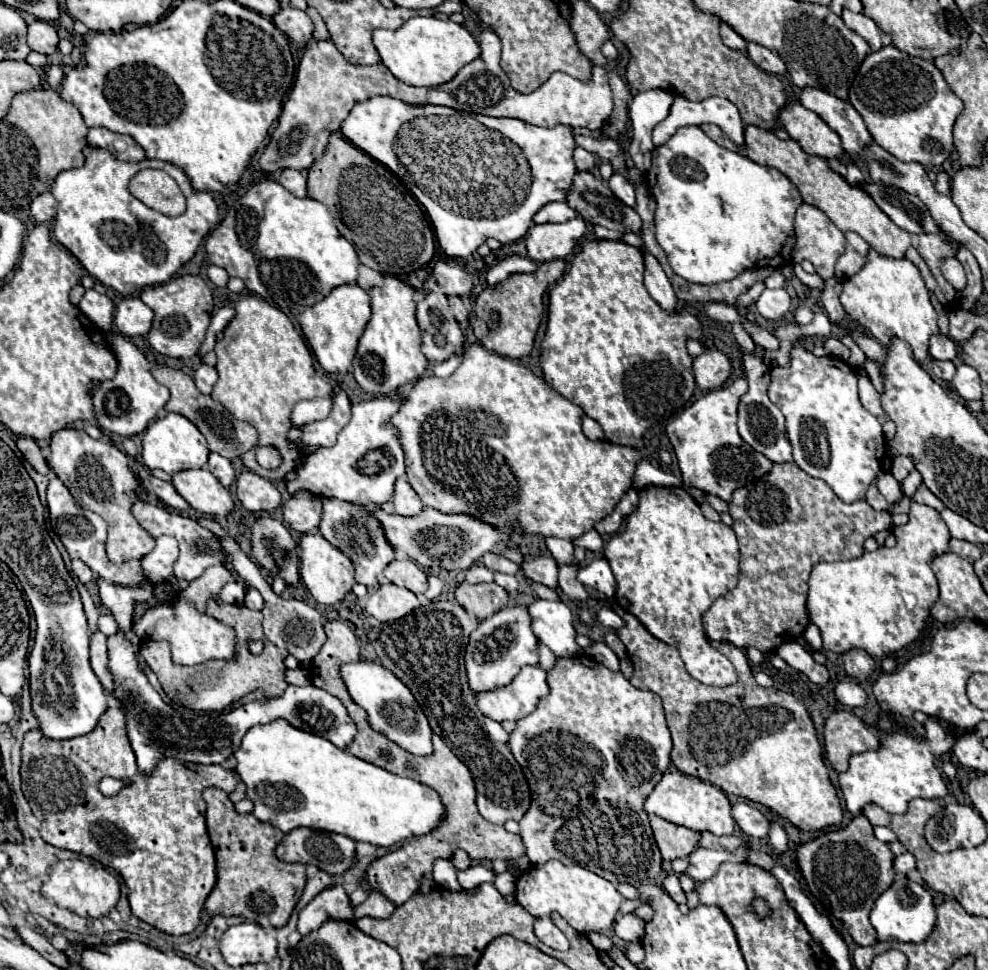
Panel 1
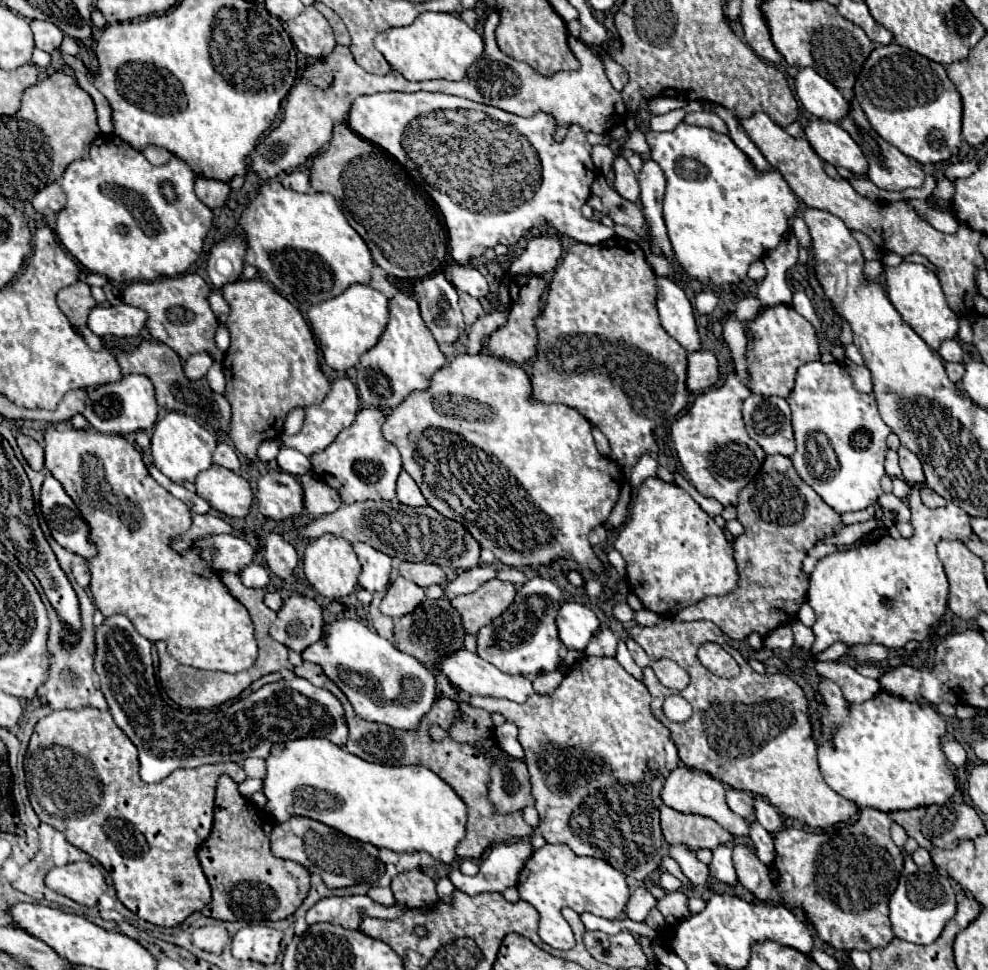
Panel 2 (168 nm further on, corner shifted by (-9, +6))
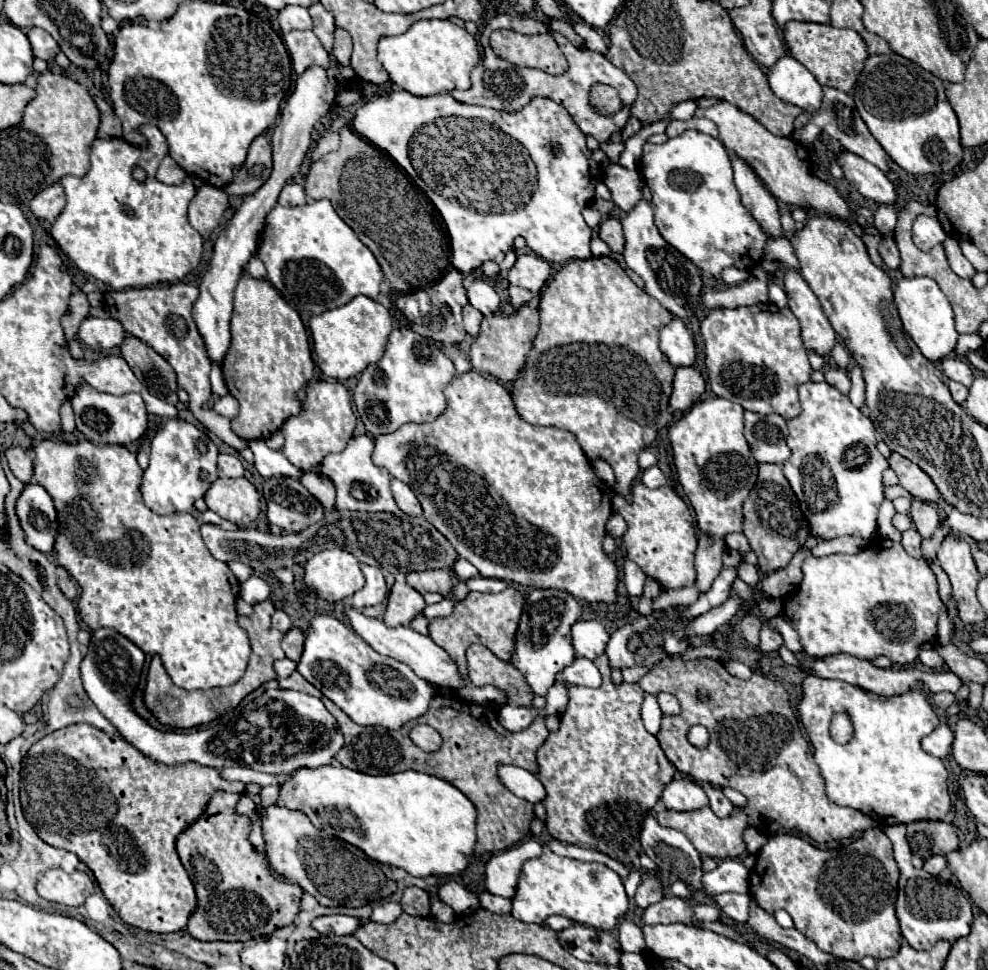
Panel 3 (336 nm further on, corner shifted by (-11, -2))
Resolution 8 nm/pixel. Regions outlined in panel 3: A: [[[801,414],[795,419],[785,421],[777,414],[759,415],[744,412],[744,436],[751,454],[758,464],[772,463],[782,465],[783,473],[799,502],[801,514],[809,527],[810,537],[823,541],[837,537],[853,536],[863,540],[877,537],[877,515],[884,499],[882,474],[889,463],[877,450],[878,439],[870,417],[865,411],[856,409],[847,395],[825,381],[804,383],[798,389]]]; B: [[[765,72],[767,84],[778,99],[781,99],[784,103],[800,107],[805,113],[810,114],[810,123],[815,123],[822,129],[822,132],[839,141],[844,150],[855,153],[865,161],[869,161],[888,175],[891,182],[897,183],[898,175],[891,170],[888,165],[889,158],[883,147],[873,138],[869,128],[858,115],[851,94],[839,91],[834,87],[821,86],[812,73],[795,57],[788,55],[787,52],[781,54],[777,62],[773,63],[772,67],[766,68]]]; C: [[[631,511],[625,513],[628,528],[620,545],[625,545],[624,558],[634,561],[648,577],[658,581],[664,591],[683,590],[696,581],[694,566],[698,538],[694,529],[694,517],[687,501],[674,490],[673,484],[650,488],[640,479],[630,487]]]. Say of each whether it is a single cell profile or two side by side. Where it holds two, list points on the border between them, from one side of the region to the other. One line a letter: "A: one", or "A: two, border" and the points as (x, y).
A: two, border (788, 421), (786, 423), (788, 431), (786, 446), (790, 450), (790, 454), (782, 464)
B: two, border (822, 86), (820, 106), (810, 114)
C: one

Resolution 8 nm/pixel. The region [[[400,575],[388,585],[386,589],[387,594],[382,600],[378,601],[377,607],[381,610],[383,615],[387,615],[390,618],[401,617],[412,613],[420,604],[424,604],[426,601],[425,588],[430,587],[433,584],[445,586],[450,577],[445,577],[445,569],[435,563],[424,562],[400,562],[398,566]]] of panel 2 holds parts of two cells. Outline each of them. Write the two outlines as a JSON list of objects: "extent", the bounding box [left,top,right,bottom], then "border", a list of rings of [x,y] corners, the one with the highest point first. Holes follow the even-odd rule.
[{"extent":[399,562,450,590],"border":[[[400,562],[399,573],[405,579],[417,583],[425,590],[433,584],[445,586],[450,577],[445,577],[445,569],[435,563],[424,562]]]},{"extent":[377,574,426,618],"border":[[[401,574],[388,585],[387,594],[378,601],[377,607],[383,615],[390,618],[401,617],[412,613],[420,604],[426,601],[425,592],[417,583],[405,579]]]}]

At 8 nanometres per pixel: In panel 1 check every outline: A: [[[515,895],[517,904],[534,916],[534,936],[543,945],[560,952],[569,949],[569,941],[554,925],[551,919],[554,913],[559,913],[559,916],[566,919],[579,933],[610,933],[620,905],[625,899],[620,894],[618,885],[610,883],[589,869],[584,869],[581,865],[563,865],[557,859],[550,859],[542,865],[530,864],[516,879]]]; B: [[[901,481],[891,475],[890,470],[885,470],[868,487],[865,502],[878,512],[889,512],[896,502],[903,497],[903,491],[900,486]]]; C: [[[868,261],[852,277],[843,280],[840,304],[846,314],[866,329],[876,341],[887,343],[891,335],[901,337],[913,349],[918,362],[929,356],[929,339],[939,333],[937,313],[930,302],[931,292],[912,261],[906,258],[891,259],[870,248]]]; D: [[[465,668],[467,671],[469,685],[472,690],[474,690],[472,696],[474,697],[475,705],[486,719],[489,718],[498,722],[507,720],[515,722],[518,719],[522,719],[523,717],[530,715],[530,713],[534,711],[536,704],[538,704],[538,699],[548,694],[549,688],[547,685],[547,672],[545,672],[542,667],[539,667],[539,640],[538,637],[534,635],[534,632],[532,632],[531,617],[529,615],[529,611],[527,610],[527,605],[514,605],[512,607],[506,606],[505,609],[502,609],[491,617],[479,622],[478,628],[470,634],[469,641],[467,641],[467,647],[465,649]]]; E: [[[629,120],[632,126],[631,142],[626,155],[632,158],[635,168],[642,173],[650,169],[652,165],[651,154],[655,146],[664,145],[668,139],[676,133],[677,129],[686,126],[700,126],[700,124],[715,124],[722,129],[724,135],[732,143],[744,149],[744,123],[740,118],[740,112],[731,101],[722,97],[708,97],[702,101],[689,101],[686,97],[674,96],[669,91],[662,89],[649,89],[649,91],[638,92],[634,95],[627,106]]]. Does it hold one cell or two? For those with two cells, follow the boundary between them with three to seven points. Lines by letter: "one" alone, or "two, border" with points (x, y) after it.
A: one
B: two, border (875, 483), (879, 492), (892, 506)
C: one
D: two, border (538, 665), (525, 663), (506, 684), (496, 688), (474, 691)
E: two, border (675, 96), (669, 106), (668, 114), (652, 130), (651, 141), (655, 145)

